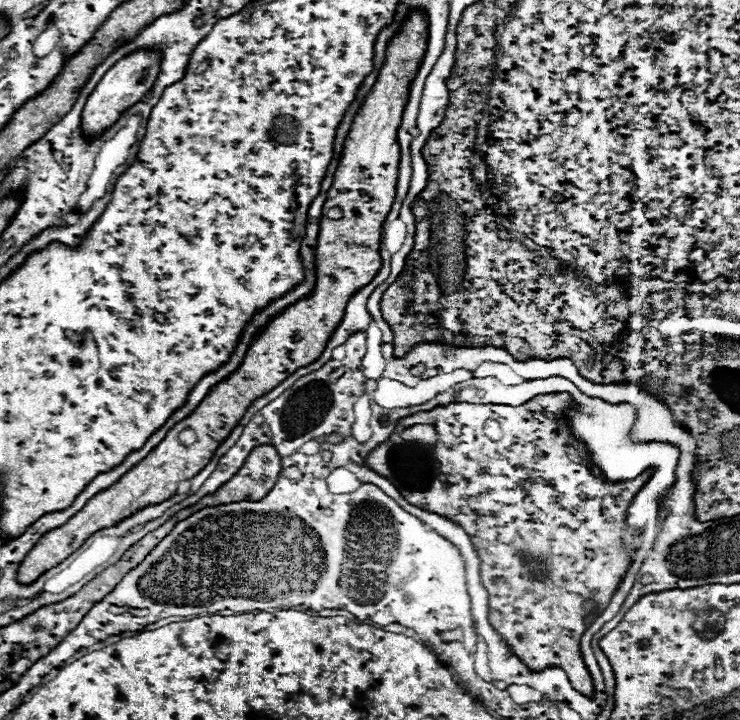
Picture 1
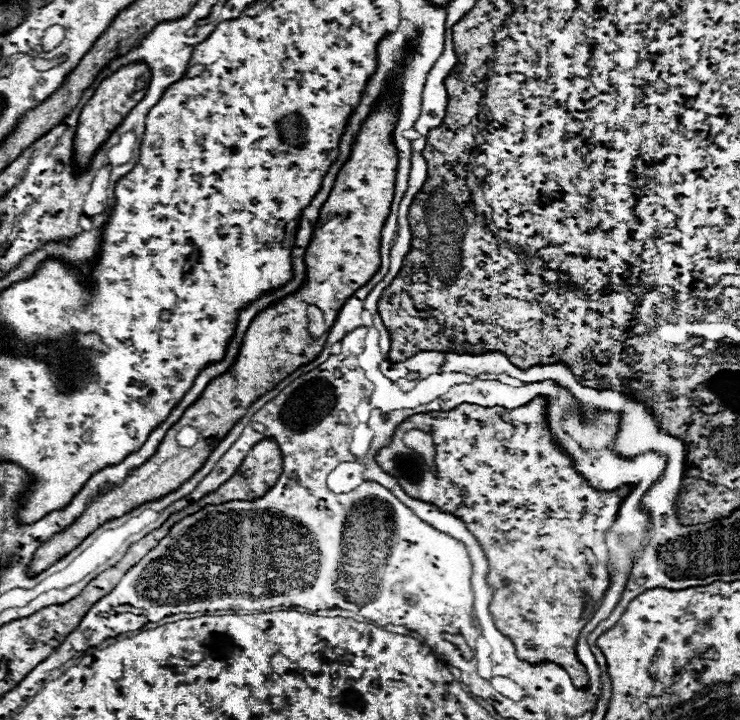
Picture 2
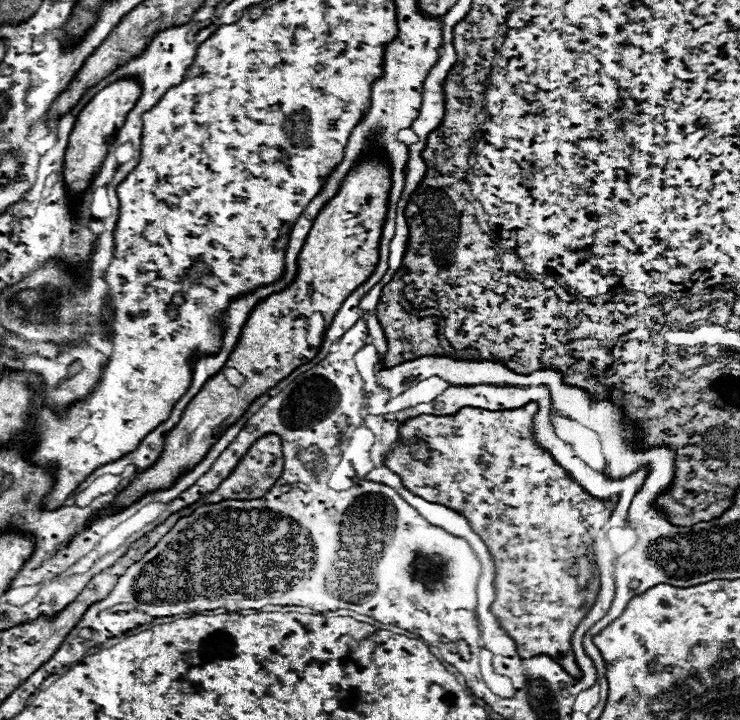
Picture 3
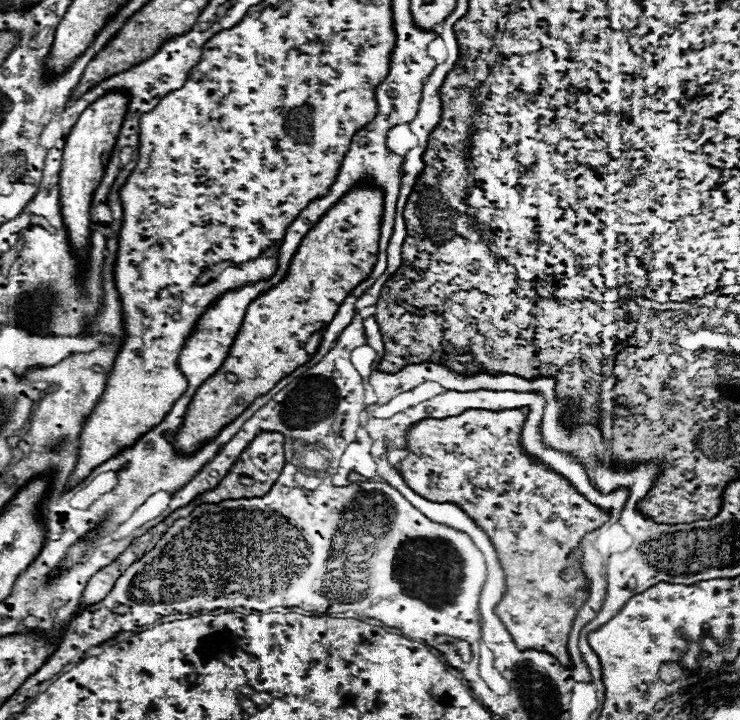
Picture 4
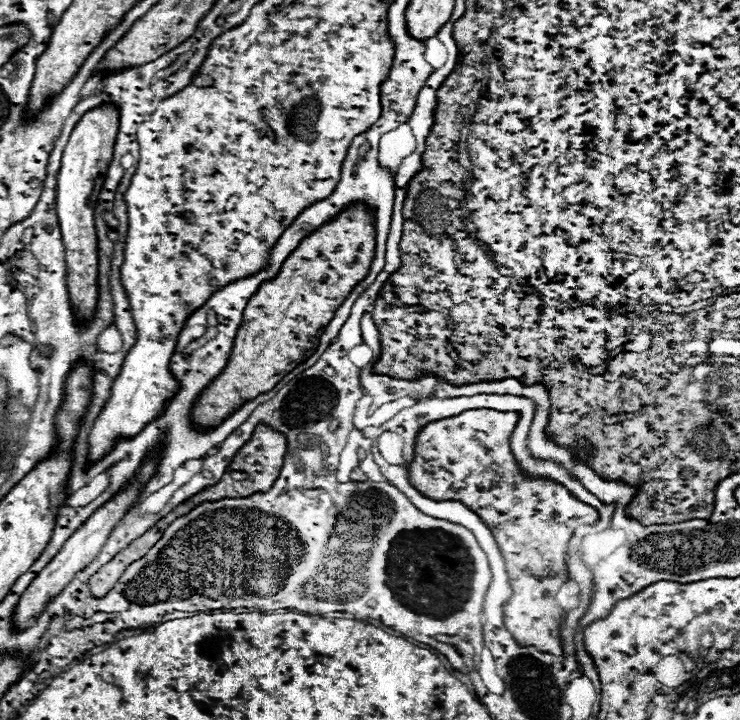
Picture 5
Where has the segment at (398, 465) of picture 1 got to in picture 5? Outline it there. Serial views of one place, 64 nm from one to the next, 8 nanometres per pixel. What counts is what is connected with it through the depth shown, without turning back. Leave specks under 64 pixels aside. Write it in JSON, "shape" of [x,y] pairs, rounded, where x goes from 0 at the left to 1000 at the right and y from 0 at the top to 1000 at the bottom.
{"shape":[[[630,569],[619,578],[584,586],[570,594],[562,614],[562,633],[554,647],[557,672],[584,694],[622,694],[638,706],[670,744],[676,767],[684,781],[684,792],[692,811],[692,831],[681,842],[681,867],[705,897],[724,897],[727,903],[759,911],[754,858],[759,844],[751,839],[751,822],[765,808],[762,767],[773,739],[786,728],[803,728],[808,711],[781,697],[762,675],[741,667],[708,664],[695,642],[686,619],[686,606],[695,597],[700,575],[670,569]]]}

